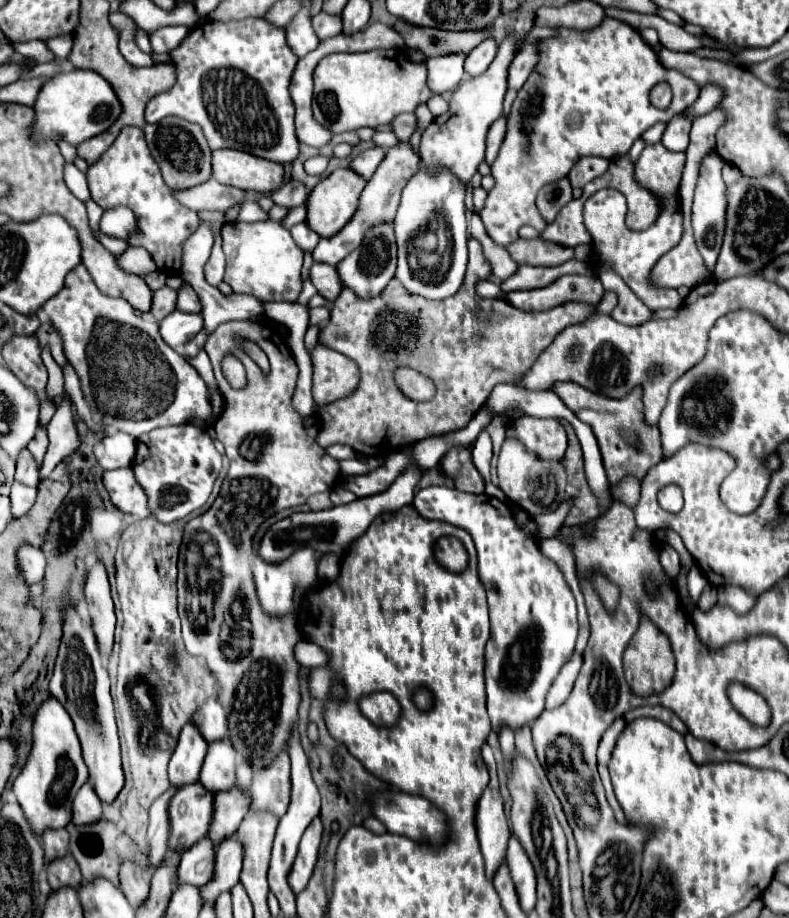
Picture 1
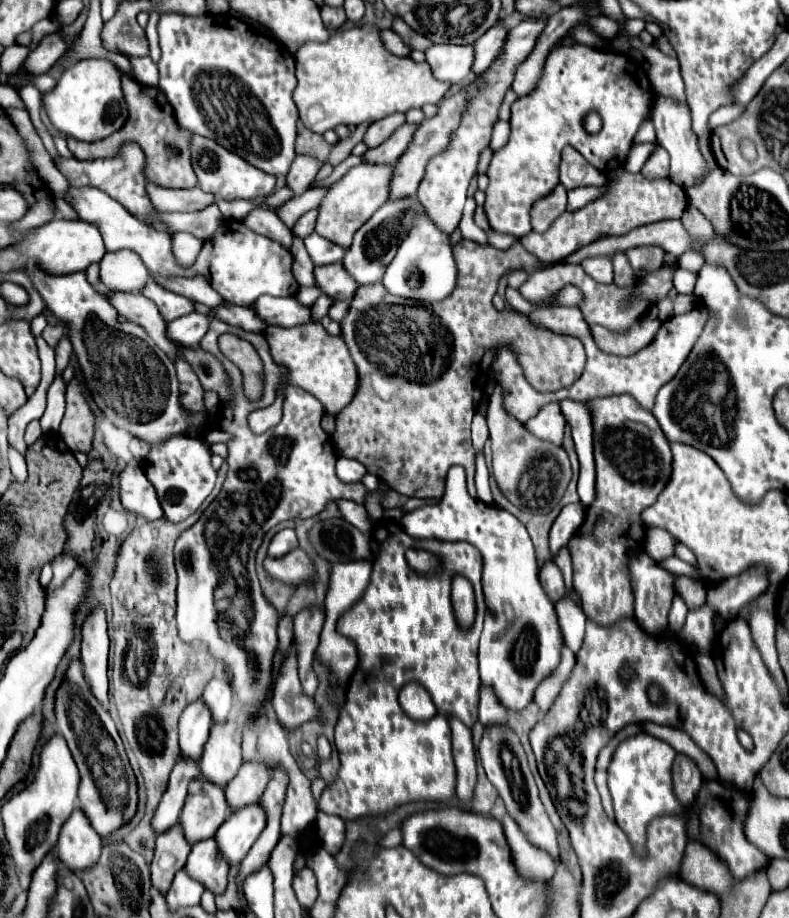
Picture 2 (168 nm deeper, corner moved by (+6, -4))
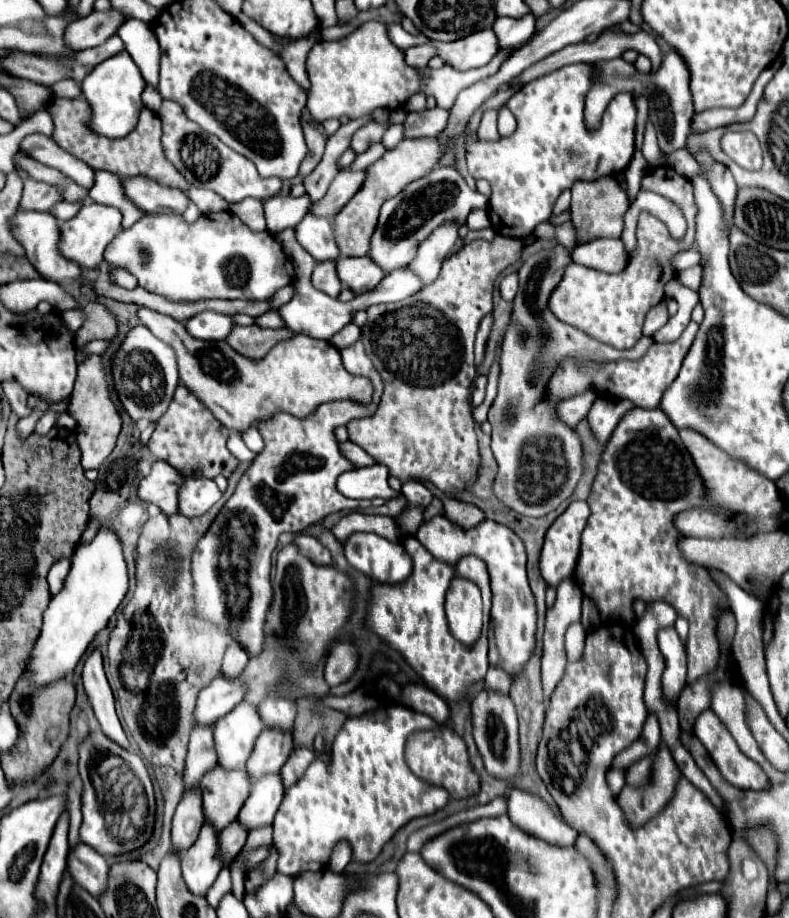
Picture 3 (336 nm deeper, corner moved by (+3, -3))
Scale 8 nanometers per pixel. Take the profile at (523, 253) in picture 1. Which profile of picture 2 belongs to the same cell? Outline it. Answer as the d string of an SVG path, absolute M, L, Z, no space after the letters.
M462 239L454 247L454 255L458 261L458 281L456 291L448 299L440 303L410 301L390 295L382 283L374 283L356 289L354 297L348 301L350 309L340 321L342 339L358 367L360 387L352 403L336 415L336 429L332 433L336 453L364 463L370 473L388 481L394 491L420 499L440 499L444 495L446 473L452 465L462 465L466 469L468 493L476 497L470 423L482 399L486 375L492 363L498 359L502 347L510 347L510 351L516 353L528 383L536 391L558 391L572 385L582 375L586 361L586 351L580 339L556 335L546 327L534 325L528 315L508 309L498 311L492 305L500 277L510 269L532 273L534 269L542 267L542 261L536 259L536 255L528 253L520 243L500 251L492 245L478 245L468 239Z

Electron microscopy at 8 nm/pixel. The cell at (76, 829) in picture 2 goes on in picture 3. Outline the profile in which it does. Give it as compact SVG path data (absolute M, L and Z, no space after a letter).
M79 842L71 850L67 862L75 884L85 888L93 898L99 898L107 890L109 864L101 854L91 850L91 846Z

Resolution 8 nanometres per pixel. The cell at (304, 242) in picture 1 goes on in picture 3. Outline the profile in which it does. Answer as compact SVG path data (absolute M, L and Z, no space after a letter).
M341 168L337 172L337 176L333 178L327 196L311 206L311 212L315 216L323 216L327 220L331 220L353 196L355 192L363 186L367 176L367 170L349 170L349 168Z

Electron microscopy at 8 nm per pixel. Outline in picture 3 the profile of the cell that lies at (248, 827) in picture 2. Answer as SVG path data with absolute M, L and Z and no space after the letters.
M267 774L259 778L257 782L253 782L251 794L245 806L241 808L241 814L237 820L243 822L247 830L255 830L255 828L271 824L283 796L285 796L285 786L279 774Z

